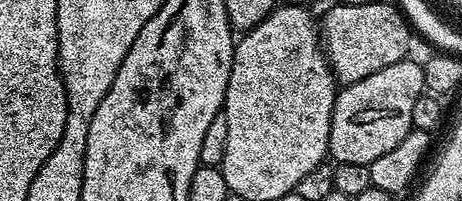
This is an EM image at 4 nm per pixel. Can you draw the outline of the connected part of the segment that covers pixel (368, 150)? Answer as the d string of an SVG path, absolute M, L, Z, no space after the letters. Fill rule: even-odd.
M407 57L396 61L396 65L388 65L388 69L380 69L378 72L364 77L364 81L345 84L345 86L335 94L334 108L332 109L332 125L330 126L330 149L328 152L329 158L333 160L334 163L365 163L368 165L372 161L376 161L376 157L382 156L383 153L389 153L391 149L396 149L396 145L400 145L400 141L404 141L404 137L408 137L408 133L414 126L414 122L412 121L412 109L415 107L418 98L426 91L422 63L418 61L413 63L412 60L413 58Z

